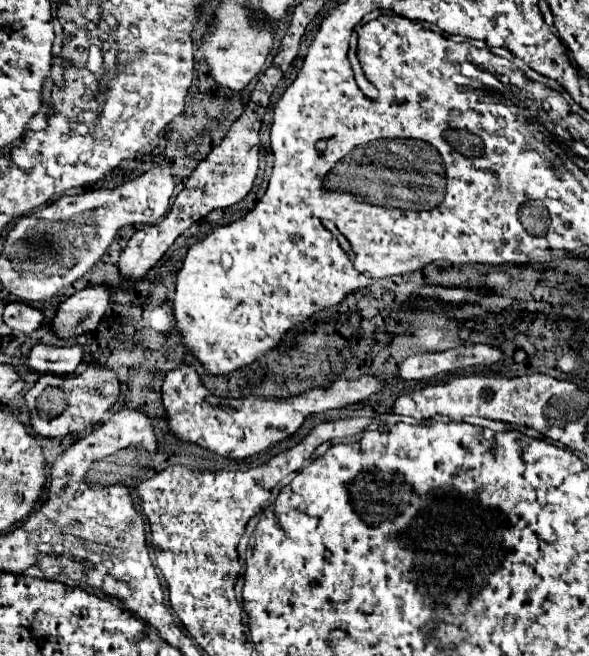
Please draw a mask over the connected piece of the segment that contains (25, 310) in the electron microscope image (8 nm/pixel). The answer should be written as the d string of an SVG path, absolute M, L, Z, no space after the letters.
M20 302L6 304L2 318L4 318L6 326L10 326L12 330L22 332L22 334L30 334L30 332L38 330L44 320L40 310L28 306L28 304L20 304Z

